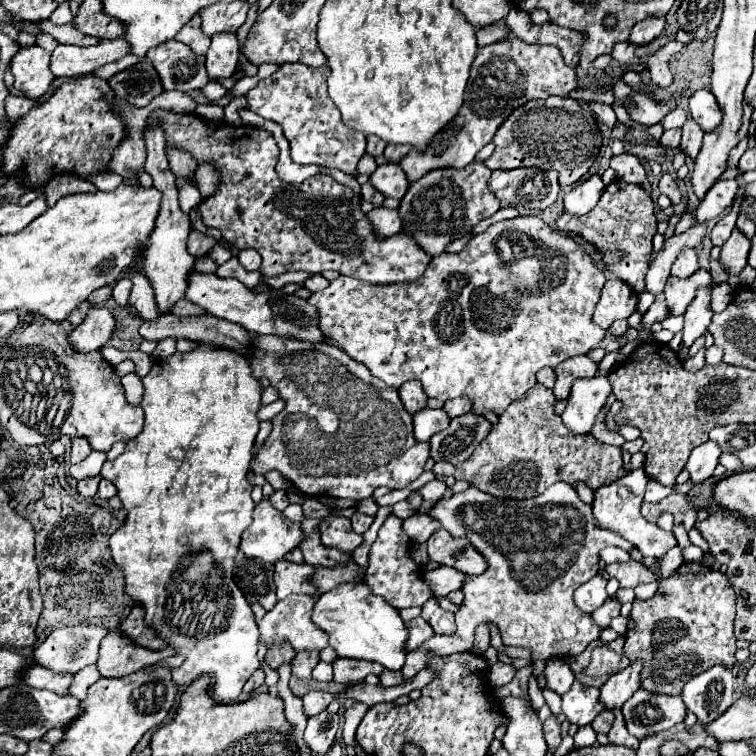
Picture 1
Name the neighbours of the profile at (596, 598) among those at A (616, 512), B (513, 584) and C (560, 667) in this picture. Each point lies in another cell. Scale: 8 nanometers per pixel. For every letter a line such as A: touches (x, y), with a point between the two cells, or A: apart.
A: apart
B: touches (576, 590)
C: apart

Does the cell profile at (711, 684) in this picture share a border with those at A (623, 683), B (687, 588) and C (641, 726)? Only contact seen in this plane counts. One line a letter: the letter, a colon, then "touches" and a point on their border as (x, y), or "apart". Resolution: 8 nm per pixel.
A: apart
B: touches (702, 672)
C: touches (684, 703)

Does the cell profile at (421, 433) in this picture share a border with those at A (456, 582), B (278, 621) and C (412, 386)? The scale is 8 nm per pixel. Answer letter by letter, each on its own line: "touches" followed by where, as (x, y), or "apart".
A: apart
B: apart
C: touches (419, 411)

